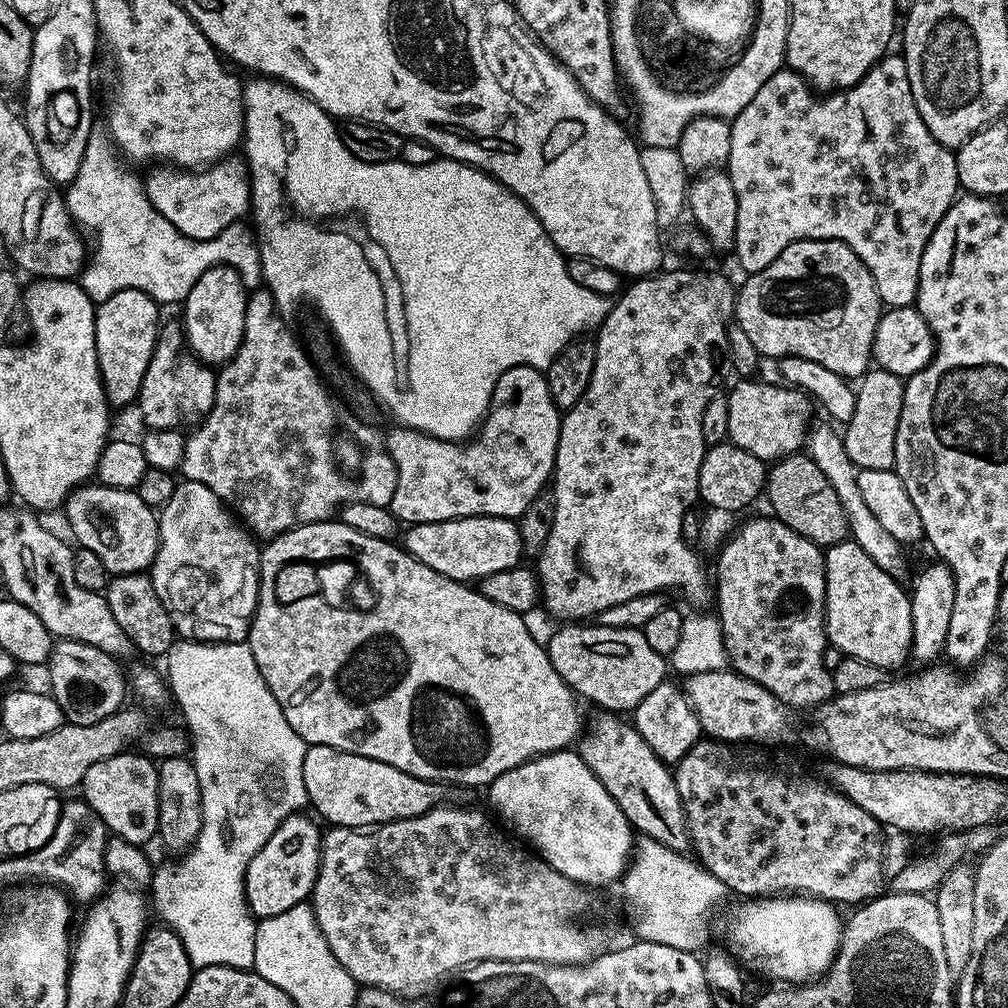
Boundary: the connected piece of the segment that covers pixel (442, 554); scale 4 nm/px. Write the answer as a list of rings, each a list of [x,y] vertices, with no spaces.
[[[463,516],[457,520],[414,524],[403,532],[404,551],[422,562],[422,566],[430,566],[430,570],[461,582],[478,582],[483,576],[498,574],[498,570],[510,570],[526,556],[519,523],[507,516]]]

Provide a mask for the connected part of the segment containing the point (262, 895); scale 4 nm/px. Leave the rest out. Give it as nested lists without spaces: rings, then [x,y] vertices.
[[[304,815],[287,816],[278,830],[270,834],[266,846],[262,846],[262,850],[258,850],[254,858],[250,858],[244,875],[244,897],[253,917],[268,919],[305,903],[311,897],[320,869],[322,828],[319,828],[321,825],[311,815]]]

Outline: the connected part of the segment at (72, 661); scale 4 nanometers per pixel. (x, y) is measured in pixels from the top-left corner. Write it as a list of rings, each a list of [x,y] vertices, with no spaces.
[[[61,639],[52,649],[46,665],[48,680],[52,683],[50,694],[64,712],[64,718],[70,724],[93,724],[102,722],[102,718],[114,715],[119,708],[125,707],[124,695],[130,689],[125,669],[120,669],[121,661],[115,656],[103,653],[97,646],[86,642]]]

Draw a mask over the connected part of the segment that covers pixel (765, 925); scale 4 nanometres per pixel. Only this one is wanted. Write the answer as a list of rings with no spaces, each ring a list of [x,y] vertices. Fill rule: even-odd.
[[[788,894],[783,898],[748,898],[743,901],[741,908],[736,908],[732,912],[732,917],[728,920],[728,945],[727,951],[738,961],[741,969],[749,968],[752,972],[757,972],[760,976],[765,976],[768,980],[776,980],[772,982],[783,982],[788,986],[799,986],[815,981],[817,978],[823,977],[824,973],[831,968],[836,961],[836,954],[840,951],[840,934],[842,931],[842,916],[840,916],[835,907],[827,900],[817,900],[810,896],[802,896],[799,894]]]

